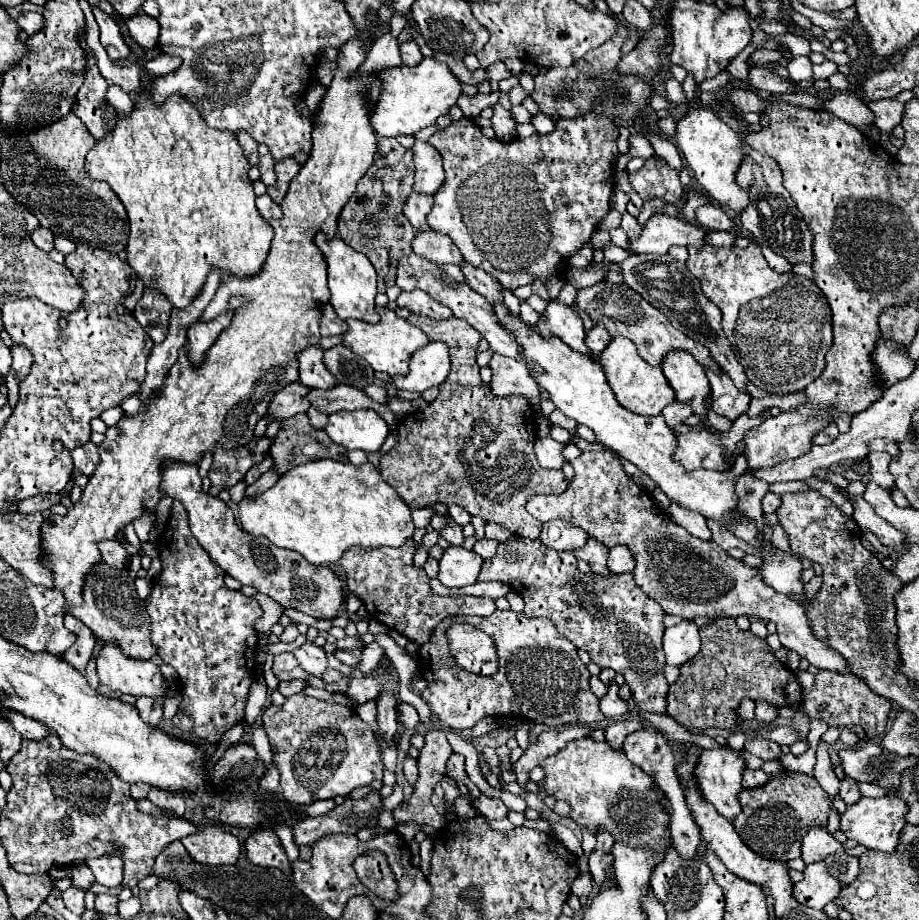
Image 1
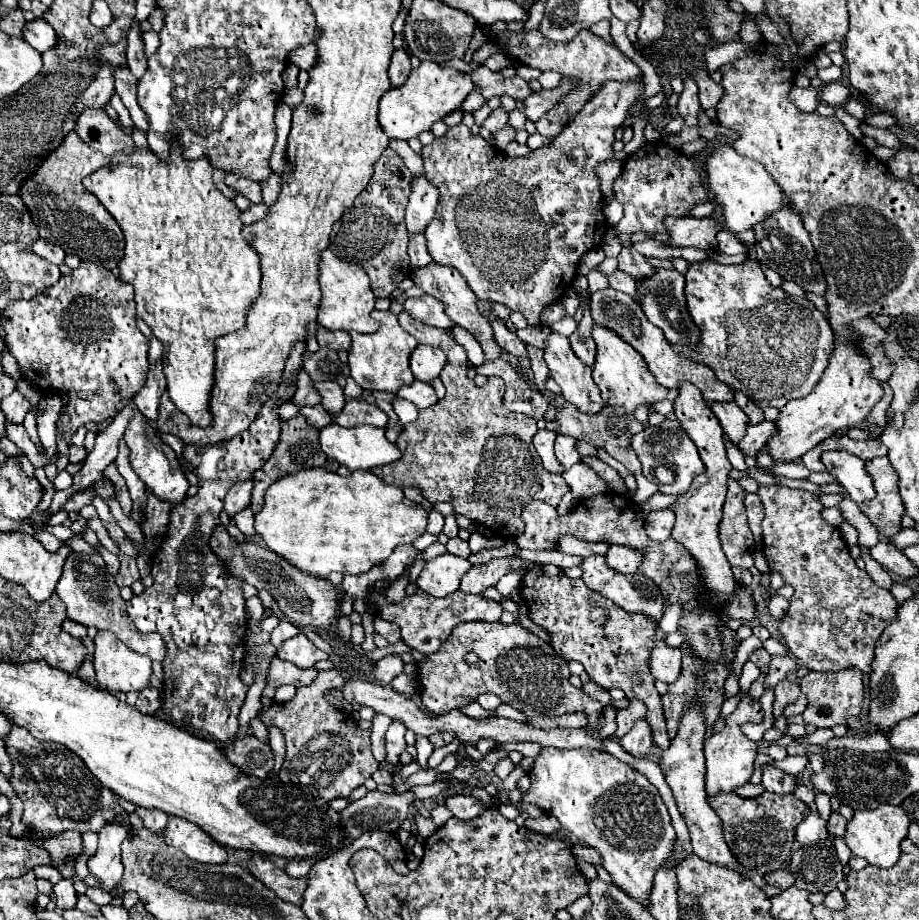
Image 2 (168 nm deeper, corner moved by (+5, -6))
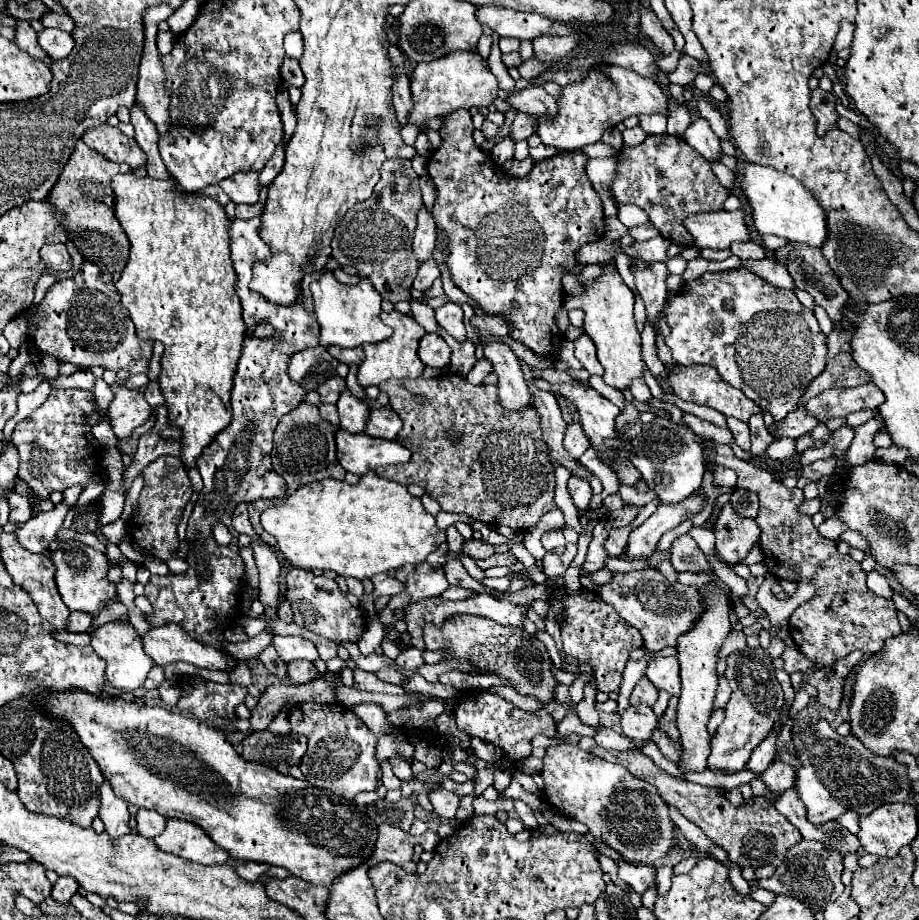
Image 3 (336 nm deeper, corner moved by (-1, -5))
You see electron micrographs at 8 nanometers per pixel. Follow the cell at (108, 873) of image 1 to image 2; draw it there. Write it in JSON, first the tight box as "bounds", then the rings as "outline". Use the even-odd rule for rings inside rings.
{"bounds":[88,820,128,892],"outline":[[[114,820],[114,822],[108,822],[98,832],[98,836],[100,836],[98,850],[88,860],[88,868],[96,878],[100,878],[102,886],[110,892],[122,878],[120,844],[128,836],[128,830],[122,820]]]}

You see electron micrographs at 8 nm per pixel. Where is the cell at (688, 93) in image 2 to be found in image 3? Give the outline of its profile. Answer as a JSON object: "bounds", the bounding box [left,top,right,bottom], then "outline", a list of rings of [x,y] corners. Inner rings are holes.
{"bounds":[682,117,720,161],"outline":[[[696,117],[692,125],[684,131],[682,139],[694,147],[700,155],[704,155],[706,161],[714,161],[720,157],[720,139],[710,129],[710,123],[704,117]]]}

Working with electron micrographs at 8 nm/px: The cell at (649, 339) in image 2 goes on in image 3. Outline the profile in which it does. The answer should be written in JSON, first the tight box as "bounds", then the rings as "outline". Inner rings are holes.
{"bounds":[664,365,762,421],"outline":[[[666,365],[666,375],[664,375],[664,381],[672,387],[672,391],[684,399],[684,401],[694,401],[698,405],[708,405],[708,407],[714,407],[716,411],[724,413],[726,417],[736,417],[740,421],[748,421],[754,413],[760,413],[762,409],[752,403],[740,389],[734,389],[732,385],[724,383],[720,379],[720,375],[716,373],[714,367],[708,367],[708,365],[694,365],[694,367],[684,367],[684,365]]]}

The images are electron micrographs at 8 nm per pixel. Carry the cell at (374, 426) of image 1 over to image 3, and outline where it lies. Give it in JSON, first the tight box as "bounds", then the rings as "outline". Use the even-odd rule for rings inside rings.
{"bounds":[336,429,412,475],"outline":[[[344,429],[336,431],[336,455],[340,465],[356,475],[364,475],[380,465],[400,465],[412,457],[410,449],[396,439],[378,439],[366,433],[348,433]]]}

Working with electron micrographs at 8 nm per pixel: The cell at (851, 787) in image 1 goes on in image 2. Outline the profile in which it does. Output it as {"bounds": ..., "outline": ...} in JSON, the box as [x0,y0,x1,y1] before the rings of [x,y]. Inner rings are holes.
{"bounds":[788,812,846,894],"outline":[[[834,812],[828,820],[828,840],[826,842],[794,848],[788,868],[792,870],[792,874],[796,874],[794,884],[800,890],[826,894],[826,892],[832,892],[836,884],[844,878],[842,866],[838,862],[836,848],[834,848],[834,840],[838,836],[844,836],[844,828],[846,828],[846,818]]]}

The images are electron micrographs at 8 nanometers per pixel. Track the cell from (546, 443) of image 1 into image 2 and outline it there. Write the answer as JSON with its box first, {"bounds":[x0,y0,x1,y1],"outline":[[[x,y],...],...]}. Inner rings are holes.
{"bounds":[554,436,580,470],"outline":[[[556,436],[556,446],[554,446],[556,458],[558,458],[558,462],[560,462],[566,470],[580,460],[580,454],[578,454],[578,450],[576,450],[576,444],[578,444],[578,442],[580,442],[580,440],[576,440],[576,438]]]}

